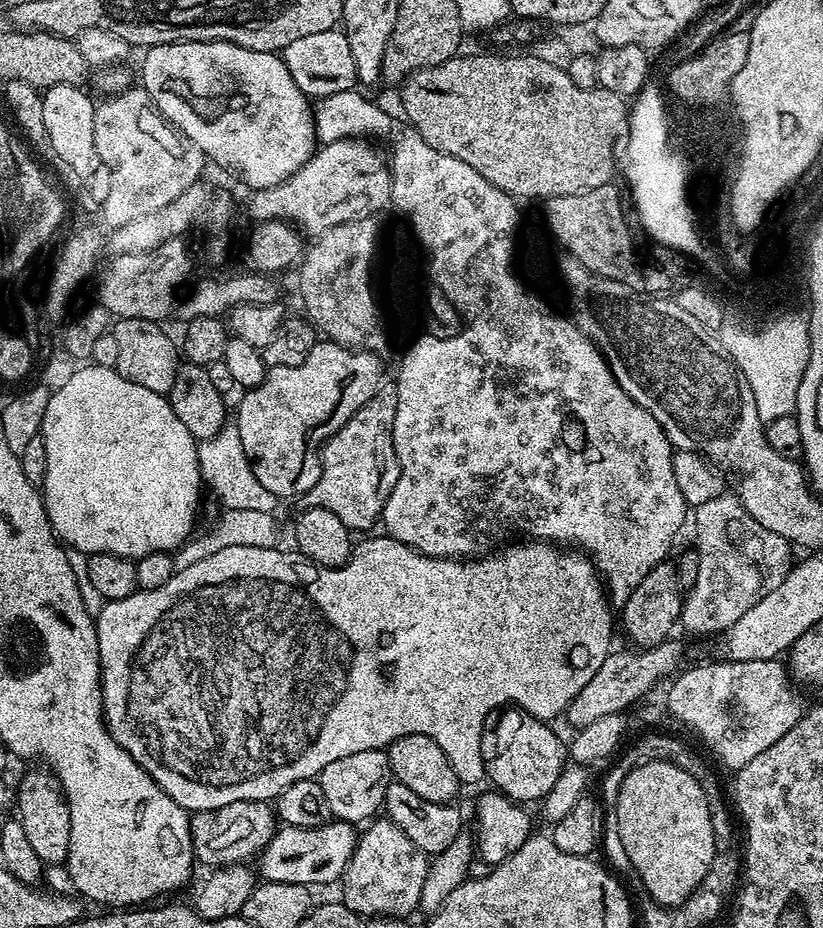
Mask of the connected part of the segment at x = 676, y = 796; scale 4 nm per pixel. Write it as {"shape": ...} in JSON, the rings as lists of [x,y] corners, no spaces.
{"shape":[[[669,760],[638,764],[620,784],[616,823],[618,834],[622,834],[622,846],[626,846],[634,870],[640,875],[643,891],[659,905],[682,905],[702,882],[710,864],[717,856],[718,849],[714,842],[708,792],[704,787],[705,785],[694,779],[685,768],[671,764]]]}

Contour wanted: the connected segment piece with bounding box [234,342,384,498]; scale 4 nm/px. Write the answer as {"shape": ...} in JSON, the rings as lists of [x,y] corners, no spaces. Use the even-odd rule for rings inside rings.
{"shape":[[[318,342],[310,350],[310,354],[306,354],[306,362],[298,362],[298,366],[278,366],[277,368],[269,368],[265,371],[264,380],[258,386],[247,389],[243,393],[244,396],[237,406],[236,412],[234,408],[234,425],[241,435],[242,447],[246,452],[246,458],[249,460],[249,466],[253,468],[254,476],[258,478],[258,482],[270,490],[271,494],[277,498],[284,496],[300,496],[303,497],[314,486],[314,482],[318,482],[320,477],[320,453],[324,447],[324,443],[332,437],[343,424],[348,421],[352,415],[362,406],[366,406],[366,402],[370,402],[370,398],[377,395],[381,391],[380,379],[384,376],[384,368],[380,365],[380,360],[376,357],[377,353],[372,350],[357,350],[354,348],[346,348],[342,344],[334,344],[331,342]]]}

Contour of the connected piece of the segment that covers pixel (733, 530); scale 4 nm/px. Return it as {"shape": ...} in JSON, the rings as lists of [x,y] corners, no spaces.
{"shape":[[[726,492],[718,498],[699,504],[694,512],[696,512],[698,538],[696,551],[699,553],[698,575],[694,586],[688,590],[688,595],[683,599],[680,624],[682,628],[684,626],[688,631],[696,634],[712,632],[720,634],[734,622],[738,622],[738,619],[742,618],[751,606],[760,602],[766,594],[770,594],[782,584],[792,567],[792,561],[790,561],[792,545],[781,535],[766,529],[766,526],[762,526],[757,519],[754,519],[742,506],[739,497],[733,493],[730,495],[730,492]]]}

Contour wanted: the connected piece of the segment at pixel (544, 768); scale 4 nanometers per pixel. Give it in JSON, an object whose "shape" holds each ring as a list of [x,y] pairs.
{"shape":[[[515,706],[501,711],[499,713],[499,716],[500,721],[498,721],[496,724],[496,749],[493,750],[492,757],[487,757],[486,760],[487,779],[489,781],[492,779],[491,787],[495,789],[495,791],[500,792],[504,796],[508,796],[512,800],[515,800],[517,802],[526,802],[524,800],[535,800],[535,802],[540,802],[543,800],[544,796],[551,789],[551,787],[554,786],[554,782],[557,781],[558,776],[562,774],[564,768],[566,767],[566,740],[563,740],[563,738],[560,737],[554,729],[552,729],[553,725],[551,723],[539,720],[537,716],[531,716],[530,713],[523,711]]]}

